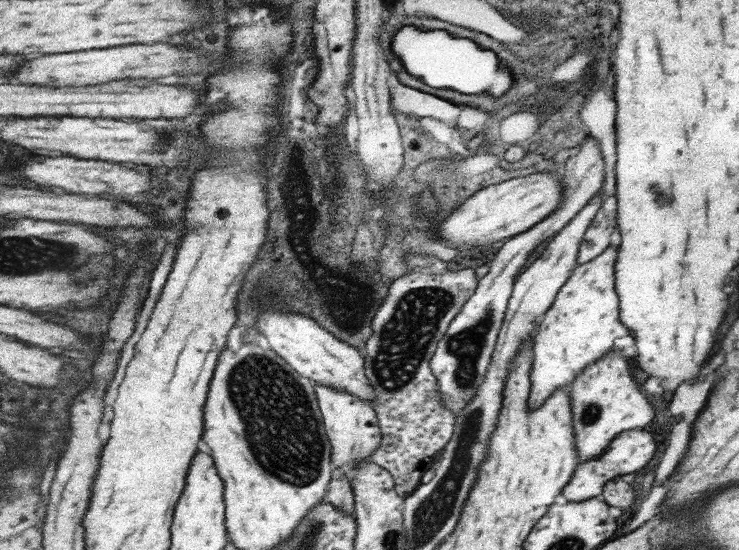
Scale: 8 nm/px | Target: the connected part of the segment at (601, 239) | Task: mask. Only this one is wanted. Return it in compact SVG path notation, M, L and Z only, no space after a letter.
M601 207L581 243L581 250L578 254L579 259L577 259L578 265L595 260L597 256L603 254L609 248L611 234L613 234L615 227L615 222L609 218L607 210Z

